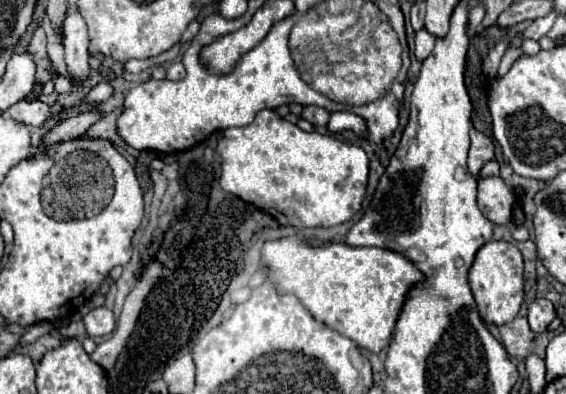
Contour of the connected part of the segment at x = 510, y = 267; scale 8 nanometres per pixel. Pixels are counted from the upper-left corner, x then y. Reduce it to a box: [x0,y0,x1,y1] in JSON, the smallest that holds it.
[469,242,523,326]

